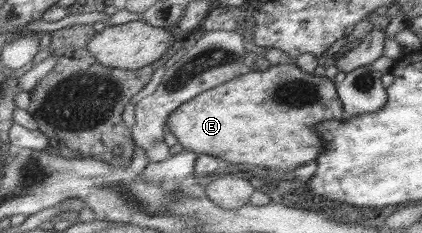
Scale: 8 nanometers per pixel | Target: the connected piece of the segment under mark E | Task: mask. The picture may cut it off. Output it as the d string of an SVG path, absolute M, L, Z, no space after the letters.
M277 63L265 72L245 70L232 80L183 102L169 114L165 124L167 132L171 132L187 152L215 156L228 164L293 170L319 154L315 124L323 120L343 120L335 86L331 79L302 72L293 64Z

